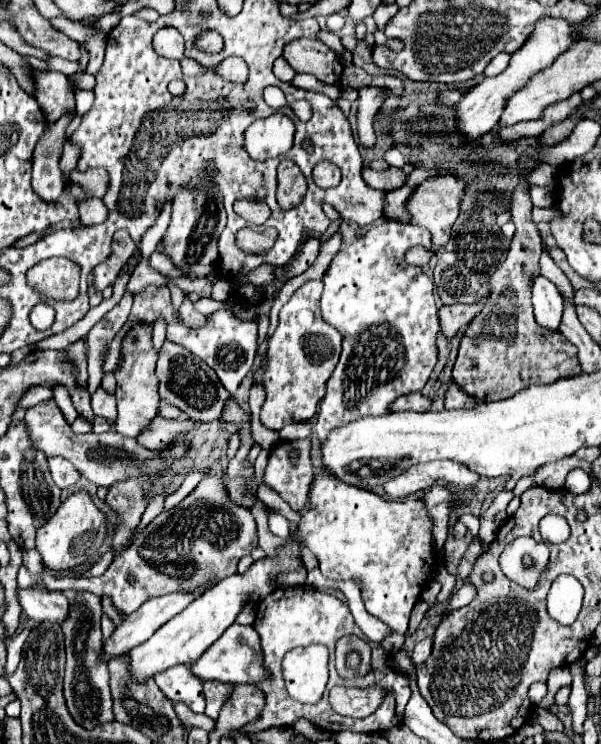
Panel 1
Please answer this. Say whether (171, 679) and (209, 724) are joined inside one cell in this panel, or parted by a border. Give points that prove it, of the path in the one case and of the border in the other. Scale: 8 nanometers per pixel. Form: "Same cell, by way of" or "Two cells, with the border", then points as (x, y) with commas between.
Two cells, with the border (174, 703), (182, 702), (185, 703), (186, 706), (188, 706), (188, 708), (192, 710), (192, 712), (195, 712), (196, 714), (204, 713)

